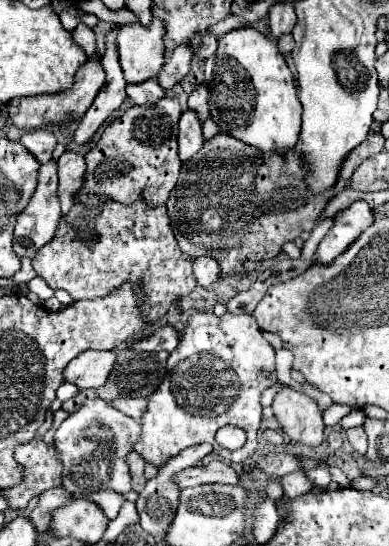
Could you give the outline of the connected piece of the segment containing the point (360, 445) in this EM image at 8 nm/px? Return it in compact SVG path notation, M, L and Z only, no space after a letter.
M351 427L345 431L347 433L347 441L351 443L351 447L359 453L359 455L365 455L367 451L367 435L363 431L363 427Z

